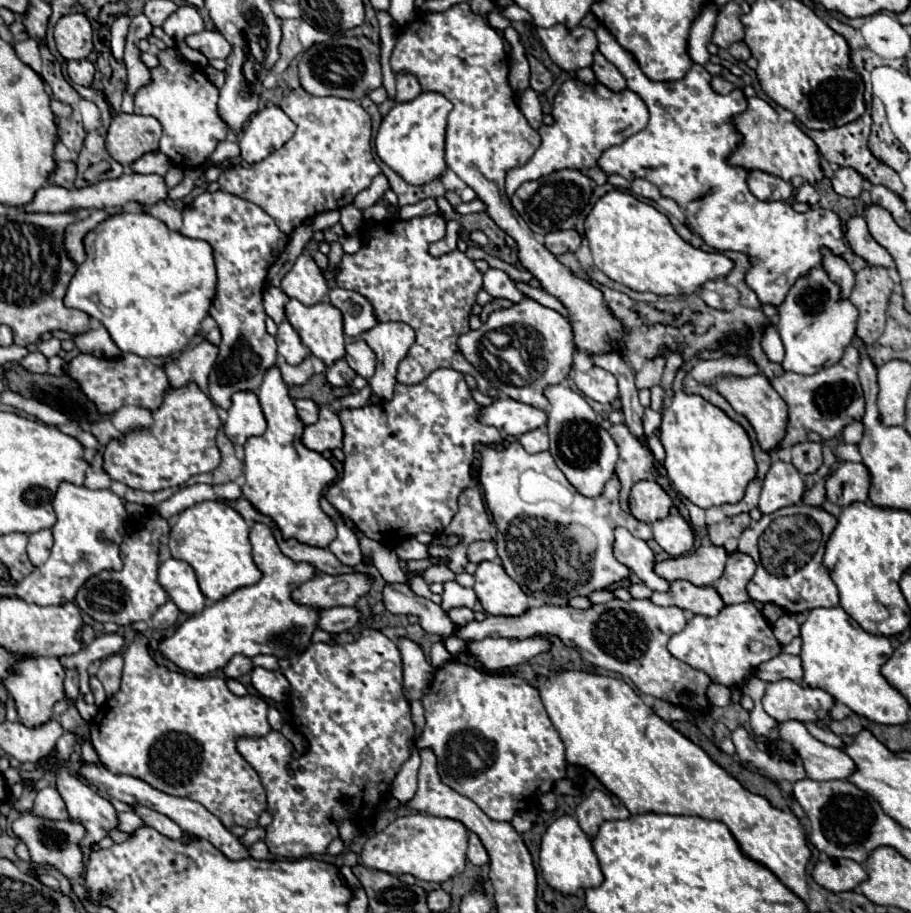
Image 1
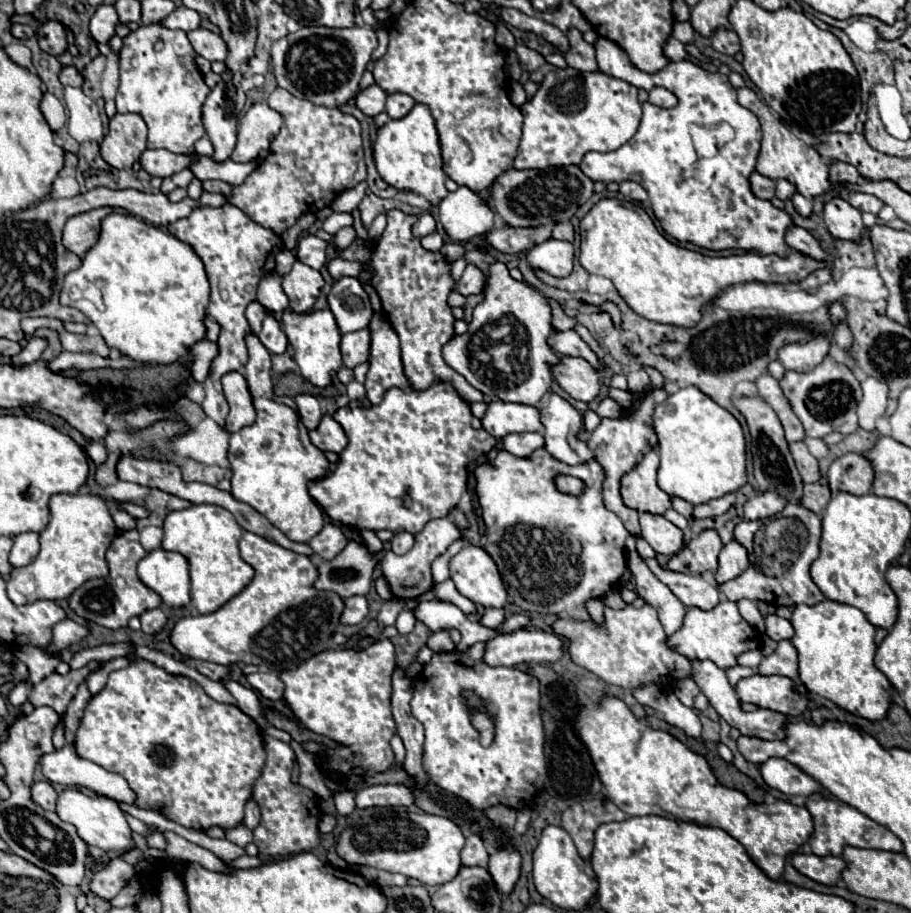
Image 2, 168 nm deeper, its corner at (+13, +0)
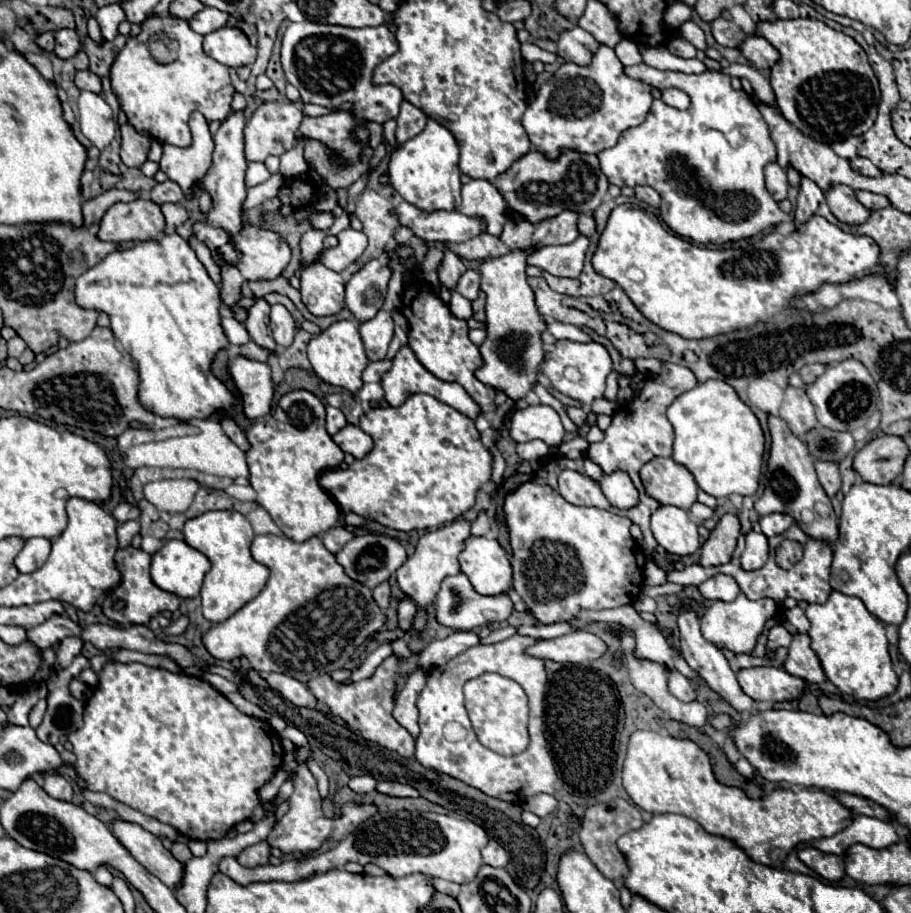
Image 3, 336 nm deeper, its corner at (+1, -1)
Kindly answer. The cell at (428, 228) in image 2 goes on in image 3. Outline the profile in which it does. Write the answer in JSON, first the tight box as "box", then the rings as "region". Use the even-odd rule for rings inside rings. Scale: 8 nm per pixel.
{"box":[397,202,485,244],"region":[[[401,202],[397,206],[397,214],[399,214],[399,222],[403,226],[413,228],[413,232],[429,244],[467,242],[485,230],[483,220],[463,216],[457,210],[453,210],[453,212],[447,212],[447,210],[425,212],[409,202]]]}

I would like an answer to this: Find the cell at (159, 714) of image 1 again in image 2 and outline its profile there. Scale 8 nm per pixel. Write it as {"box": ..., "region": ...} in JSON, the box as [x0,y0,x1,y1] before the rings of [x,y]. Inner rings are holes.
{"box":[75,657,265,831],"region":[[[135,657],[135,663],[129,665],[127,669],[119,669],[119,671],[111,671],[107,685],[89,699],[87,707],[85,707],[85,715],[81,717],[77,735],[75,735],[75,751],[79,757],[89,759],[97,765],[101,765],[107,771],[119,773],[131,787],[131,791],[135,793],[135,801],[133,805],[139,809],[153,809],[157,813],[161,813],[163,817],[183,825],[183,827],[191,827],[197,831],[207,831],[209,827],[223,827],[223,829],[231,829],[237,827],[243,821],[243,811],[245,811],[245,801],[251,797],[251,789],[257,781],[257,777],[261,775],[261,769],[265,765],[265,749],[263,749],[263,737],[261,737],[261,729],[259,725],[245,715],[239,707],[235,705],[225,705],[225,703],[217,703],[213,701],[199,683],[195,683],[193,679],[187,677],[177,677],[177,675],[169,675],[165,669]]]}

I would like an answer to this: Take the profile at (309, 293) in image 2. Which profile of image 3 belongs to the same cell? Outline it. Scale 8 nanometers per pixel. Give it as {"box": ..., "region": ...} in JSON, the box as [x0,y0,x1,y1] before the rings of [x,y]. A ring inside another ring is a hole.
{"box":[301,262,345,316],"region":[[[321,262],[309,264],[301,272],[301,300],[313,316],[331,316],[343,308],[345,280]]]}

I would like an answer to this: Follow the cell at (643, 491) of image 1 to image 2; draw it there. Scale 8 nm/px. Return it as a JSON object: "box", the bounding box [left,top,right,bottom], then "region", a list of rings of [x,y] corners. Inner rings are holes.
{"box":[621,449,671,515],"region":[[[651,449],[635,469],[623,475],[621,497],[627,507],[659,515],[663,515],[671,507],[671,495],[667,495],[657,485],[657,469],[659,455],[657,449]]]}

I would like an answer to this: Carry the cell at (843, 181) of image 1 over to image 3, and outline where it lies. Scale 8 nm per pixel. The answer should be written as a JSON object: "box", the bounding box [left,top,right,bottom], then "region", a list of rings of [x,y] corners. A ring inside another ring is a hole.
{"box":[851,156,883,176],"region":[[[857,156],[857,158],[853,158],[851,160],[851,168],[855,170],[855,172],[859,172],[859,174],[863,174],[863,176],[881,176],[883,172],[871,162],[871,160],[867,160],[867,158],[861,158],[861,156]]]}

